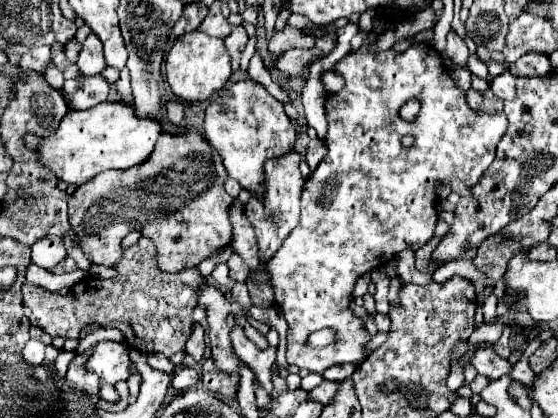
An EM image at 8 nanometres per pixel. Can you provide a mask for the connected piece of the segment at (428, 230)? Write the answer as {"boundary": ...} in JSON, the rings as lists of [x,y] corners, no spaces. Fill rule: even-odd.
{"boundary":[[[366,42],[356,54],[344,56],[334,66],[334,70],[344,76],[346,86],[338,94],[330,94],[326,100],[328,156],[304,184],[300,224],[282,242],[276,256],[266,262],[276,304],[284,312],[290,326],[286,360],[289,365],[310,372],[322,372],[344,362],[356,366],[368,356],[366,346],[370,342],[370,334],[364,328],[364,322],[356,318],[350,308],[356,280],[366,272],[384,266],[404,248],[418,250],[432,240],[436,226],[436,178],[458,176],[466,186],[474,186],[492,164],[496,146],[508,126],[504,112],[488,114],[476,112],[468,106],[466,94],[462,94],[462,90],[450,78],[440,54],[432,46],[412,44],[406,52],[386,50],[380,54],[370,54],[368,44],[370,42]],[[408,100],[420,102],[420,112],[412,122],[404,122],[398,116],[402,102]],[[406,134],[416,138],[416,146],[404,148],[400,144],[400,138]],[[320,328],[338,330],[336,342],[323,348],[310,346],[310,334]]]}

